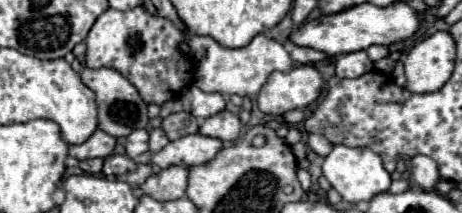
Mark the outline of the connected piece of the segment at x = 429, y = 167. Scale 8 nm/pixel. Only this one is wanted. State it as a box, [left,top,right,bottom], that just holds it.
[410,155,442,191]

